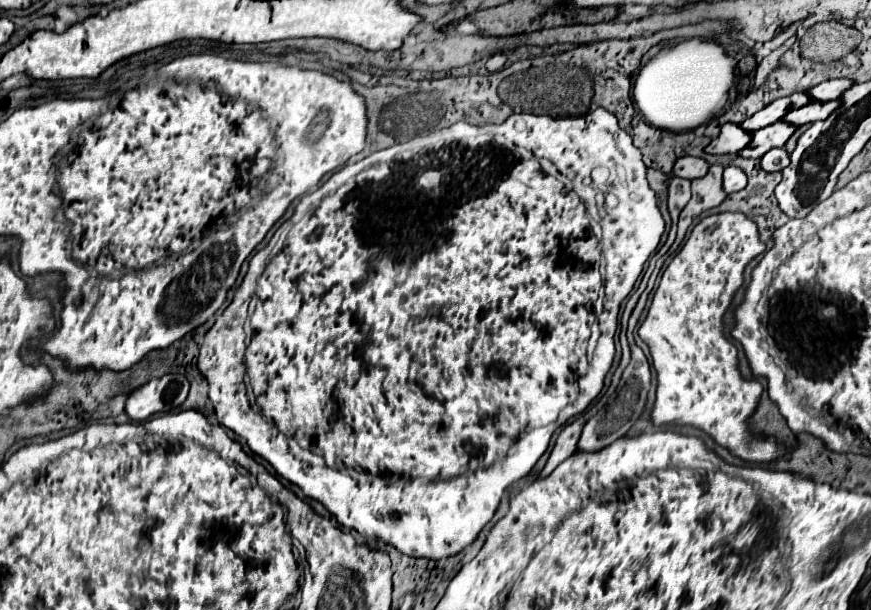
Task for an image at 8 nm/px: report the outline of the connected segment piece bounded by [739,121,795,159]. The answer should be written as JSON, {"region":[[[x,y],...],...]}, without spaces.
{"region":[[[785,121],[763,127],[763,129],[759,129],[759,131],[755,131],[751,135],[751,143],[743,151],[739,151],[739,155],[757,159],[757,157],[765,155],[767,151],[771,151],[775,147],[783,147],[785,141],[793,135],[793,131],[795,131],[795,127],[785,123]]]}

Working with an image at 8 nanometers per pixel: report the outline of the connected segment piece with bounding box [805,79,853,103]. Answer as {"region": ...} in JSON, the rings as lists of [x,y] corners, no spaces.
{"region":[[[833,79],[833,81],[823,81],[815,87],[811,87],[809,91],[805,91],[813,101],[831,101],[831,99],[839,99],[839,95],[843,91],[847,91],[853,85],[853,81],[849,79]]]}

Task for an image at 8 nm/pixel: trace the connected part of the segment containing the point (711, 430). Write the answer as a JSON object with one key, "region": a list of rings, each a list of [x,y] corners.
{"region":[[[727,211],[727,213],[715,213],[701,219],[693,227],[683,249],[673,257],[669,267],[663,271],[649,313],[639,327],[639,337],[649,345],[653,365],[657,369],[657,401],[651,413],[653,423],[655,425],[677,423],[677,425],[701,427],[719,445],[731,449],[731,453],[735,453],[737,457],[743,457],[747,461],[759,461],[759,463],[783,455],[785,449],[779,449],[775,439],[753,439],[747,429],[747,417],[755,411],[763,385],[757,379],[747,383],[739,375],[737,347],[723,337],[721,317],[727,311],[735,291],[743,285],[745,265],[763,251],[765,245],[759,241],[757,225],[751,219],[747,219],[743,213]]]}

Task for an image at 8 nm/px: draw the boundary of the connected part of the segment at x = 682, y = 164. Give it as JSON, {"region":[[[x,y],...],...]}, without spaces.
{"region":[[[685,155],[685,157],[675,161],[673,175],[683,177],[683,179],[697,179],[697,177],[703,177],[707,173],[707,169],[709,169],[709,165],[707,165],[705,159]]]}

